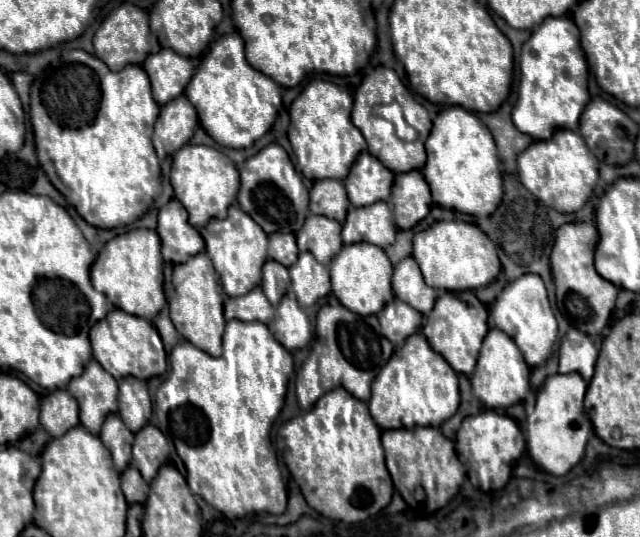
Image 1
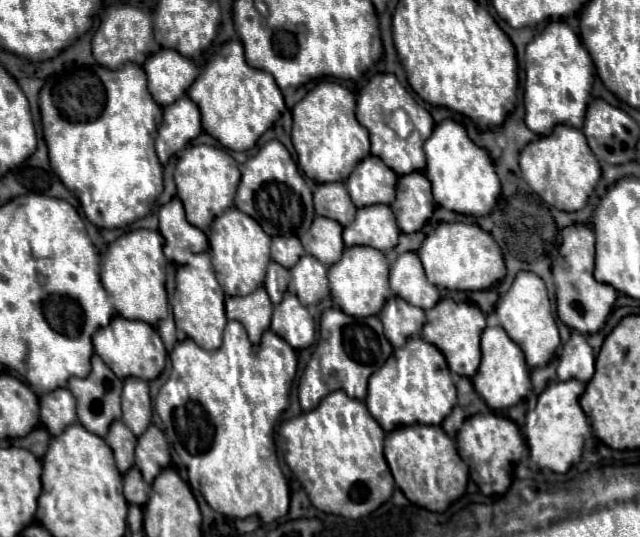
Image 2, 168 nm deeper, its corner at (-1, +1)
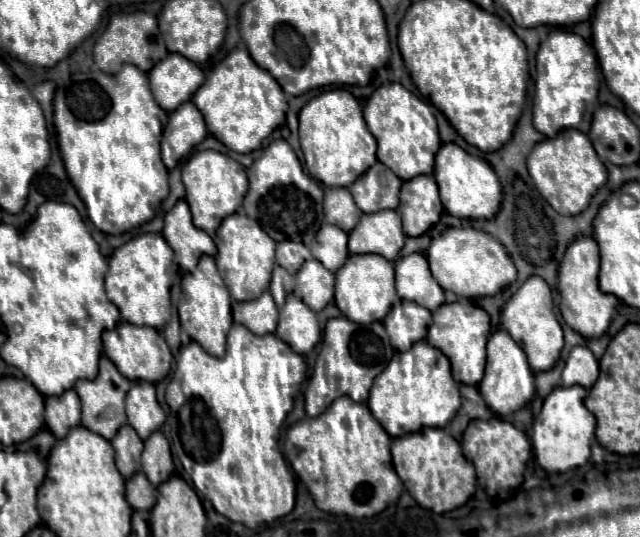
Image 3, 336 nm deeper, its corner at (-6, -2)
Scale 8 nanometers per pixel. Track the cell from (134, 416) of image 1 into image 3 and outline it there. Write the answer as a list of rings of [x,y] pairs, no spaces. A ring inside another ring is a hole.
[[[135,381],[126,395],[125,407],[127,422],[141,439],[147,439],[165,421],[153,383]]]

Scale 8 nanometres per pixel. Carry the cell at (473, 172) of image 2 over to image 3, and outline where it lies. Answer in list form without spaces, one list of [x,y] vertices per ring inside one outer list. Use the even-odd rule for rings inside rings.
[[[457,143],[441,145],[441,149],[435,155],[433,177],[437,181],[443,207],[447,209],[447,213],[459,219],[491,219],[500,209],[502,188],[495,171],[485,159],[469,155]]]

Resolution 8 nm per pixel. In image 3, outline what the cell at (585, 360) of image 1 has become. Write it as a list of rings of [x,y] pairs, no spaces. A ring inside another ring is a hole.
[[[577,345],[571,349],[567,365],[563,369],[563,385],[581,385],[581,387],[591,387],[599,377],[599,361],[591,353],[589,347]]]

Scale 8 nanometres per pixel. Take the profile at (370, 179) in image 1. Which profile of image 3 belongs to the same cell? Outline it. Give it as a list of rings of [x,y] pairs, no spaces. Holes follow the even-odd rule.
[[[377,161],[349,187],[349,191],[363,213],[375,213],[399,205],[399,187],[401,179]]]

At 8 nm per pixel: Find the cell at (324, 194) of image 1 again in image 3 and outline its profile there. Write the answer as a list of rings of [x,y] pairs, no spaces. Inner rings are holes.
[[[331,187],[325,189],[325,201],[323,201],[323,213],[325,213],[325,221],[331,225],[341,227],[343,231],[351,231],[361,215],[361,211],[357,209],[349,189],[345,187]]]

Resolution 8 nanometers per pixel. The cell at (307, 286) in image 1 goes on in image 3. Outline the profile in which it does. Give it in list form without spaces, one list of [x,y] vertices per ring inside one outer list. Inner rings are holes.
[[[317,259],[303,263],[303,267],[297,273],[299,297],[313,311],[321,311],[333,299],[333,285],[333,273],[327,271]]]

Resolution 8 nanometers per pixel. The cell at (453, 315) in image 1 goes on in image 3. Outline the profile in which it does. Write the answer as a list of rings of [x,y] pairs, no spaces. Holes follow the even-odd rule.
[[[455,301],[445,303],[433,313],[433,325],[429,327],[427,341],[443,351],[447,359],[451,361],[453,379],[467,385],[477,385],[483,379],[483,367],[485,367],[485,343],[491,333],[489,315],[475,303],[469,301]]]

